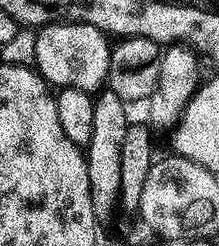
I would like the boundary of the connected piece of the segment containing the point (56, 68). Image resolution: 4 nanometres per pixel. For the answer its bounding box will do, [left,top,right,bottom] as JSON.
[33,20,112,92]

